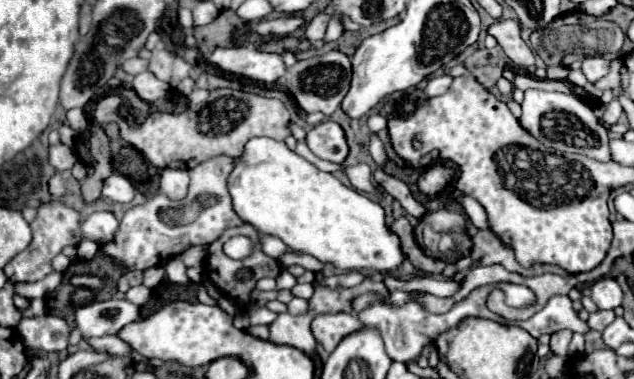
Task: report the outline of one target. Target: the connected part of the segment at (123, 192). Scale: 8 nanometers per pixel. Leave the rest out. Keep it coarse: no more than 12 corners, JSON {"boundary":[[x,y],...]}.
{"boundary":[[121,173],[103,185],[103,197],[115,203],[131,203],[135,187]]}

